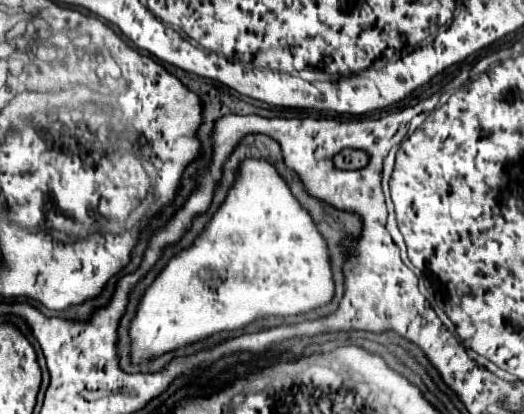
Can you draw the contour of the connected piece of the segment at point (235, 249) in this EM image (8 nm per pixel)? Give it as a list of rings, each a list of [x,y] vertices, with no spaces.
[[[256,159],[244,161],[224,207],[211,218],[195,243],[171,258],[168,267],[156,277],[150,289],[146,289],[138,305],[138,315],[130,325],[132,361],[142,363],[144,359],[206,339],[212,333],[240,329],[252,319],[268,315],[296,315],[310,311],[312,307],[326,305],[334,295],[328,251],[322,235],[308,219],[310,215],[300,209],[288,185],[270,163]]]

